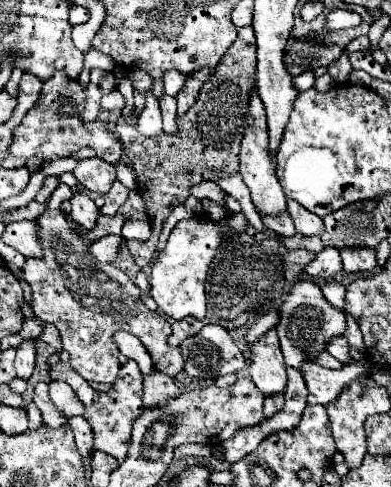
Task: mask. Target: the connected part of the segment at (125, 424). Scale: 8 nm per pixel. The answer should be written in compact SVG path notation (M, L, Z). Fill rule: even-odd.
M129 359L125 365L121 365L119 375L115 379L115 385L109 391L95 391L81 375L73 373L73 369L69 369L69 363L63 363L63 361L51 365L49 375L51 375L53 381L65 381L65 383L69 383L75 389L75 393L81 397L81 401L87 407L87 413L83 417L89 421L89 425L93 429L93 435L95 435L95 443L93 445L95 445L95 449L113 455L121 463L125 459L127 449L129 449L133 419L137 415L141 415L141 409L143 409L143 401L141 401L141 395L143 395L141 371L135 365L135 361Z

